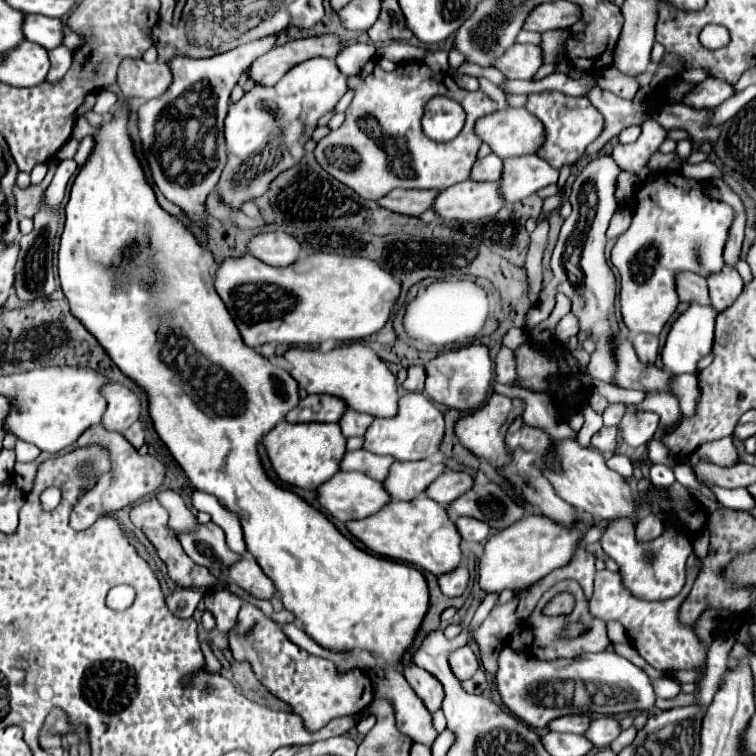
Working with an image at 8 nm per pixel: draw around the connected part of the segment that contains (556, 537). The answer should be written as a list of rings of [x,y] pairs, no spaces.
[[[538,513],[522,517],[518,523],[496,531],[496,535],[486,541],[484,553],[478,559],[480,589],[490,595],[500,593],[502,589],[520,591],[524,587],[530,587],[556,567],[566,565],[576,551],[578,539],[578,527],[558,527],[554,521],[546,521],[546,517]]]

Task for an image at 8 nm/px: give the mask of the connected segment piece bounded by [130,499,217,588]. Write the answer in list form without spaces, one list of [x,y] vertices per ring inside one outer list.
[[[146,499],[146,501],[138,503],[138,505],[134,505],[132,511],[130,511],[130,521],[132,521],[134,527],[140,527],[142,533],[148,537],[148,541],[154,545],[156,555],[160,557],[160,561],[162,561],[162,563],[166,565],[166,569],[168,569],[168,577],[170,577],[176,585],[189,588],[214,587],[217,584],[217,580],[208,569],[194,563],[194,561],[184,553],[184,549],[182,549],[182,545],[180,545],[180,541],[178,541],[176,531],[168,527],[168,511],[158,503],[158,499]]]

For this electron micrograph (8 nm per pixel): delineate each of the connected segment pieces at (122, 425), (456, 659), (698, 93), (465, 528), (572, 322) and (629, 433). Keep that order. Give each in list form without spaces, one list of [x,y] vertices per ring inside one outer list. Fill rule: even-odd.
[[[116,383],[102,385],[100,393],[106,397],[106,403],[108,403],[102,415],[102,425],[108,431],[124,433],[134,421],[138,421],[140,409],[142,409],[142,401],[138,395],[134,395],[132,391]]]
[[[464,645],[464,647],[456,649],[456,651],[450,655],[450,667],[452,667],[454,675],[456,675],[460,681],[466,681],[466,679],[470,679],[470,677],[478,671],[480,663],[478,663],[474,651],[472,651],[468,645]]]
[[[708,77],[702,83],[694,85],[692,91],[688,91],[688,95],[684,95],[682,103],[692,109],[706,109],[706,107],[710,109],[710,107],[720,105],[722,101],[726,101],[732,95],[734,95],[734,89],[730,83]]]
[[[470,517],[458,519],[456,529],[464,541],[476,541],[476,543],[486,541],[488,533],[490,533],[490,527],[486,523],[482,523],[478,519],[470,519]]]
[[[569,312],[560,320],[558,325],[556,326],[555,338],[557,340],[559,339],[559,342],[565,342],[565,340],[568,340],[569,338],[577,335],[578,333],[578,320],[572,312]]]
[[[626,405],[626,415],[620,425],[624,441],[630,447],[646,445],[646,439],[652,439],[658,421],[660,421],[660,417],[656,413],[634,411],[634,405]]]

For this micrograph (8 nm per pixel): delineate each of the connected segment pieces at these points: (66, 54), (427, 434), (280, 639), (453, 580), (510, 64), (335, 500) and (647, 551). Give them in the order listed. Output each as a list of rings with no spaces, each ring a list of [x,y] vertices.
[[[60,45],[60,47],[52,49],[52,51],[48,51],[48,59],[50,59],[50,71],[48,71],[48,75],[46,75],[46,81],[56,83],[56,81],[60,81],[60,79],[66,75],[66,71],[70,69],[72,51],[66,49],[64,45]]]
[[[408,393],[400,397],[400,411],[394,419],[374,419],[374,423],[364,433],[362,449],[376,455],[390,455],[396,461],[416,461],[428,459],[430,455],[438,453],[442,437],[444,437],[442,411],[424,393]]]
[[[244,603],[244,609],[240,609],[238,625],[234,625],[228,633],[228,647],[236,661],[250,663],[258,681],[276,699],[284,701],[296,715],[303,718],[308,731],[320,731],[336,717],[360,713],[374,699],[372,683],[362,671],[338,675],[330,659],[314,657],[294,645],[272,619],[250,603]]]
[[[460,563],[456,569],[438,577],[438,585],[446,597],[458,597],[464,593],[468,585],[468,569],[466,563]]]
[[[526,43],[526,45],[512,45],[510,51],[506,51],[500,59],[496,59],[492,67],[496,67],[506,79],[530,79],[538,71],[540,65],[542,65],[542,51],[540,51],[540,47]]]
[[[340,471],[316,487],[316,499],[338,521],[350,521],[374,515],[390,501],[390,495],[382,491],[380,481]]]
[[[610,521],[600,537],[600,545],[606,555],[610,555],[620,565],[622,583],[634,597],[656,601],[668,599],[682,591],[684,587],[684,565],[688,555],[692,553],[692,543],[684,531],[678,527],[668,527],[658,539],[648,543],[638,543],[634,537],[632,523]]]

